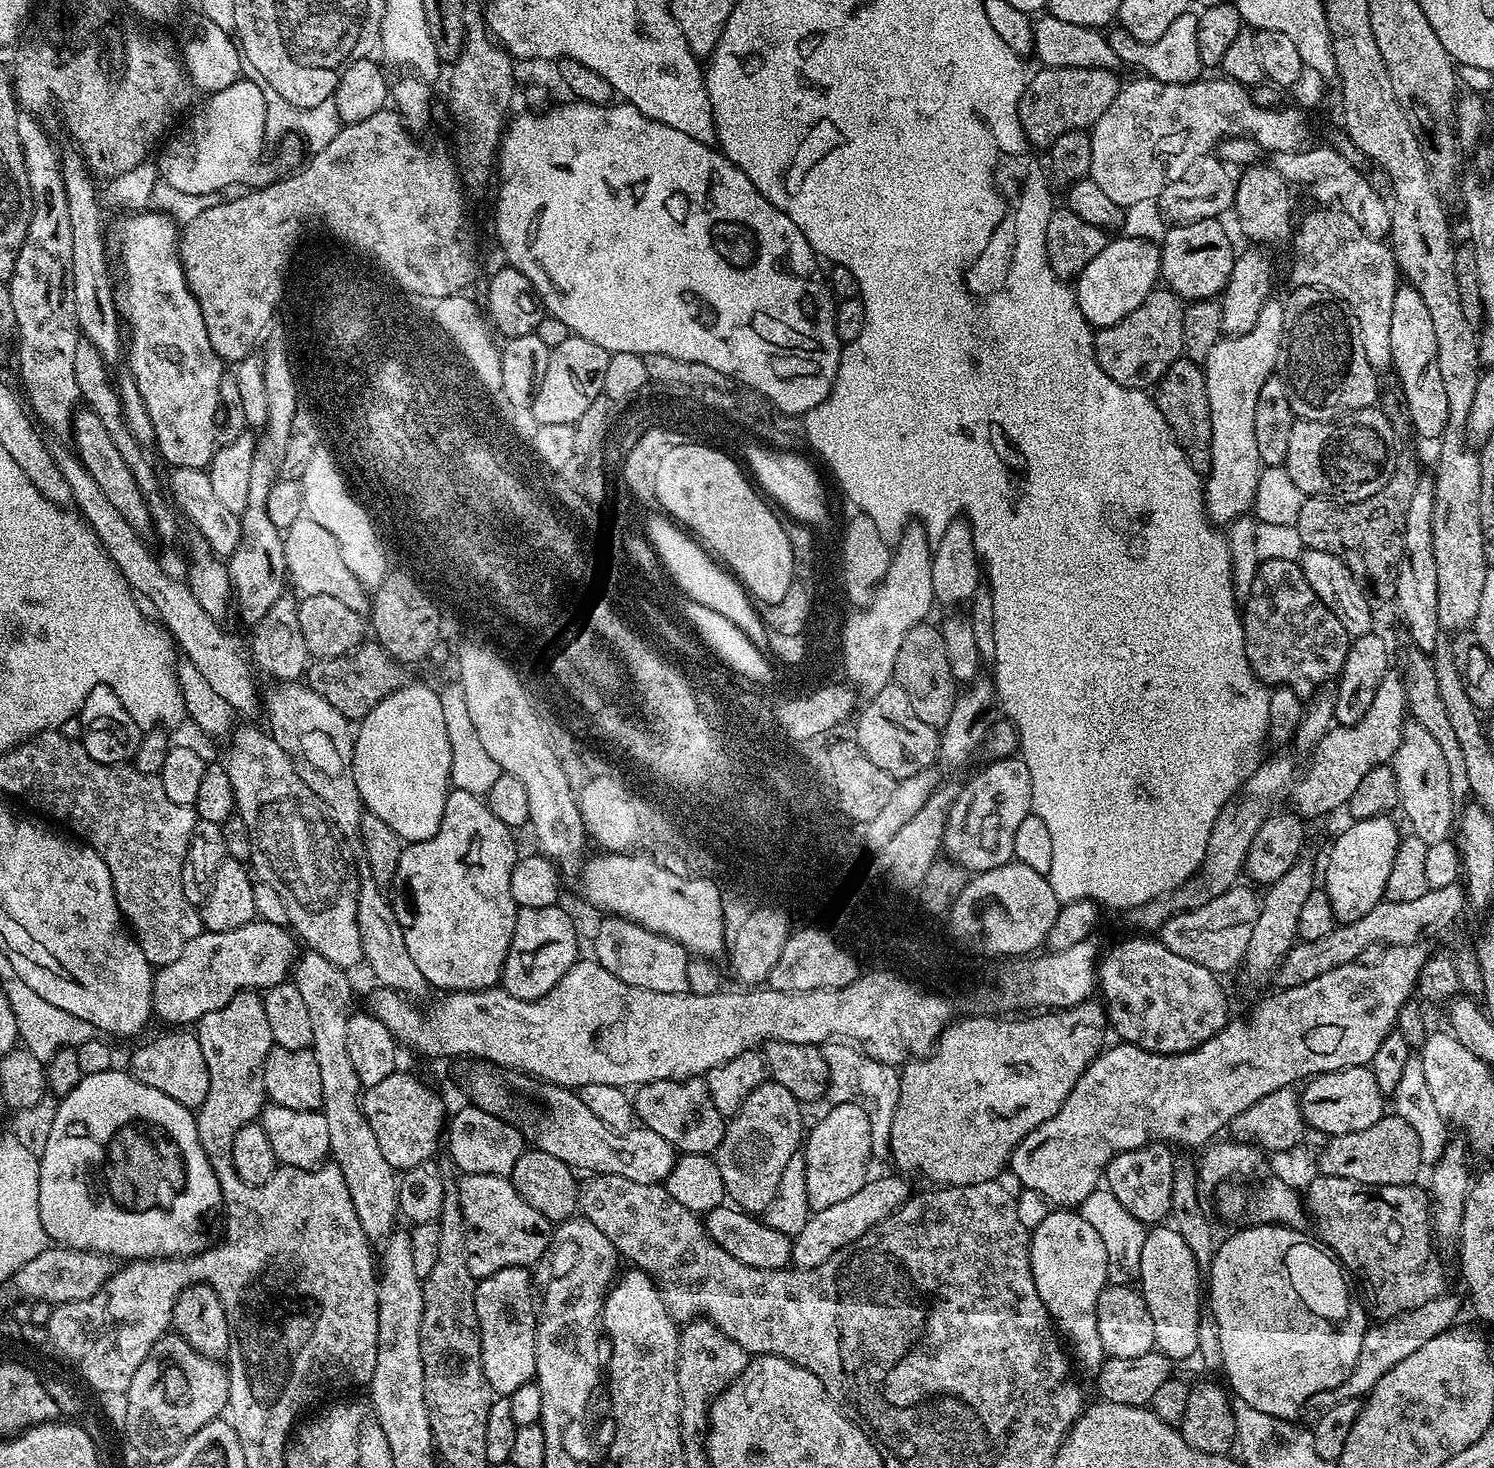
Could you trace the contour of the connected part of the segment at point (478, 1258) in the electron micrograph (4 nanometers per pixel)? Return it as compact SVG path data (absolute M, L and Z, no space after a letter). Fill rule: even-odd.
M464 1174L459 1177L458 1187L466 1234L466 1266L470 1266L472 1276L483 1278L490 1274L498 1274L498 1270L528 1268L544 1259L546 1250L552 1241L553 1221L538 1214L534 1206L525 1202L509 1177L494 1174Z

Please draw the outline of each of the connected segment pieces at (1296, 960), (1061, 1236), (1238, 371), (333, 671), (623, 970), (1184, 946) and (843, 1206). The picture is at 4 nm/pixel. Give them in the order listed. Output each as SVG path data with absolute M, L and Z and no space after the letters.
M1459 883L1442 886L1441 889L1429 888L1422 898L1414 898L1410 902L1390 902L1383 899L1374 910L1362 914L1349 924L1337 923L1326 938L1306 940L1292 945L1289 952L1281 958L1274 972L1274 979L1280 988L1293 988L1299 984L1310 982L1310 978L1318 978L1318 974L1326 974L1326 970L1334 970L1361 959L1367 948L1375 944L1391 946L1394 944L1419 944L1431 932L1444 928L1455 922L1460 911L1466 908L1466 892Z
M1052 1210L1049 1216L1044 1216L1031 1229L1028 1242L1030 1266L1034 1274L1034 1286L1038 1286L1038 1298L1046 1306L1052 1316L1052 1323L1058 1329L1059 1335L1065 1341L1072 1343L1076 1356L1091 1370L1099 1369L1106 1359L1102 1340L1098 1338L1098 1314L1096 1303L1102 1290L1109 1283L1106 1270L1106 1246L1102 1246L1102 1238L1098 1238L1098 1230L1082 1218L1076 1210Z
M1269 298L1258 314L1258 322L1250 331L1241 336L1224 336L1210 350L1202 362L1206 378L1206 394L1210 402L1210 470L1206 473L1204 485L1204 510L1213 525L1227 526L1239 516L1251 513L1255 502L1255 491L1258 490L1262 465L1258 458L1258 445L1254 438L1254 405L1258 402L1258 390L1262 382L1277 371L1276 363L1282 360L1282 341L1284 338L1284 305L1276 298Z
M365 642L344 656L329 660L317 659L307 669L306 683L318 695L326 698L326 702L330 702L330 706L334 706L338 714L342 714L347 720L359 722L370 714L385 696L401 688L400 672L401 665L388 656L384 648L375 642Z
M604 918L596 928L596 952L594 958L610 974L622 978L630 986L642 986L642 990L658 990L658 994L678 994L688 991L686 966L690 953L682 945L656 932L647 932L636 924L619 918Z
M1237 886L1218 894L1218 898L1210 898L1189 912L1179 912L1171 916L1158 929L1158 939L1174 954L1182 958L1190 958L1190 962L1198 962L1198 966L1206 966L1211 972L1223 974L1239 965L1246 954L1246 946L1250 942L1250 930L1254 930L1254 922L1260 913L1260 900L1248 888Z
M903 1175L880 1176L869 1179L867 1184L858 1190L858 1194L850 1194L843 1202L835 1206L826 1206L826 1210L812 1212L808 1217L806 1226L796 1233L792 1241L792 1264L796 1268L813 1268L822 1266L826 1258L830 1258L838 1250L850 1246L862 1234L866 1234L875 1224L882 1222L885 1218L896 1212L908 1201L910 1189Z

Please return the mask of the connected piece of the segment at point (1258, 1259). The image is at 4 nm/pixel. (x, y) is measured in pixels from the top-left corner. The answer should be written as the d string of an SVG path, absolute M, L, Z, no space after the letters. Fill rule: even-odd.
M1277 1228L1237 1232L1235 1239L1219 1241L1212 1267L1206 1276L1206 1300L1212 1303L1210 1315L1216 1321L1220 1364L1228 1375L1227 1387L1236 1398L1262 1414L1285 1422L1294 1419L1300 1411L1305 1411L1309 1398L1314 1394L1334 1390L1347 1378L1350 1370L1354 1370L1354 1362L1358 1362L1362 1338L1370 1327L1370 1320L1363 1307L1354 1302L1353 1293L1349 1291L1344 1296L1344 1312L1340 1316L1332 1316L1332 1330L1326 1326L1330 1320L1326 1322L1322 1318L1312 1318L1308 1328L1300 1330L1298 1322L1294 1324L1290 1320L1290 1314L1296 1314L1296 1298L1288 1298L1288 1276L1292 1276L1292 1286L1296 1286L1296 1248L1313 1248L1312 1244L1305 1243L1301 1236Z

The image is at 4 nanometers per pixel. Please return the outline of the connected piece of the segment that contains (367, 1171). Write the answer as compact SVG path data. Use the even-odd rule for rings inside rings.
M358 1074L342 1076L336 1096L322 1105L326 1126L330 1126L330 1156L342 1170L342 1178L350 1190L350 1202L354 1202L354 1214L369 1242L383 1242L397 1227L400 1203L398 1202L398 1172L382 1158L378 1142L362 1111L362 1085Z

